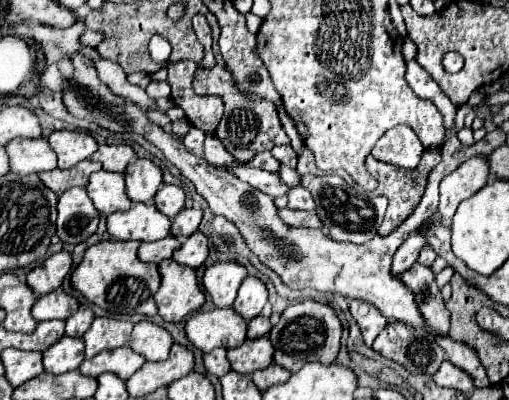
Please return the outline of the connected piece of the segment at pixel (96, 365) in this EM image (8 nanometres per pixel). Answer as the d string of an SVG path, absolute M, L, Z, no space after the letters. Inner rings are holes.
M121 346L121 348L113 348L113 350L103 350L95 358L85 360L79 366L79 370L81 370L81 374L93 376L93 378L97 378L103 372L115 372L119 378L127 380L143 364L145 364L145 356L137 354L129 346Z

